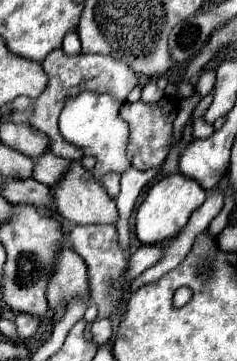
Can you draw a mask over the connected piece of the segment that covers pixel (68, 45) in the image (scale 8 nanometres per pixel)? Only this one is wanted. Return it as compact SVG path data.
M69 32L65 36L65 40L63 40L63 52L71 54L71 56L75 56L75 54L81 52L81 44L79 44L79 38L77 38L77 32Z

